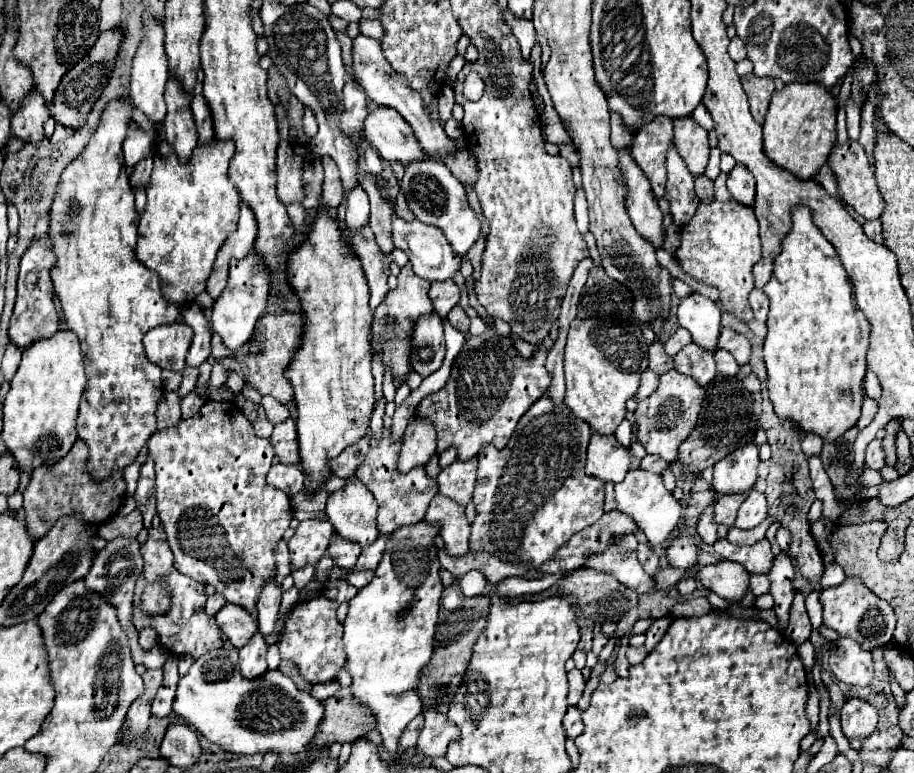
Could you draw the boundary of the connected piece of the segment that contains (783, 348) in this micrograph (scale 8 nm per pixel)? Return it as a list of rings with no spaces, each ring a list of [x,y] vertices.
[[[806,206],[792,210],[792,230],[764,290],[770,298],[764,362],[774,412],[800,430],[834,442],[860,418],[870,322],[856,306],[852,283],[834,246],[816,228]]]

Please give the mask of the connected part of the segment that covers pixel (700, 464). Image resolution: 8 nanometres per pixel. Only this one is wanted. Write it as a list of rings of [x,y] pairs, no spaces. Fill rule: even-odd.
[[[716,376],[706,388],[706,398],[700,410],[698,426],[694,428],[690,438],[680,446],[678,464],[684,470],[692,470],[692,474],[700,474],[704,468],[714,466],[730,452],[742,448],[744,444],[754,442],[754,434],[758,430],[758,418],[752,412],[752,402],[754,402],[752,394],[744,388],[740,378]]]

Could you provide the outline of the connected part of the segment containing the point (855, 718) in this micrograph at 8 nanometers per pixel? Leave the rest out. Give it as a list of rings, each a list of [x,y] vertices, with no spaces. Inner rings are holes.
[[[848,698],[842,706],[842,732],[846,738],[866,738],[876,730],[878,708],[860,698]]]

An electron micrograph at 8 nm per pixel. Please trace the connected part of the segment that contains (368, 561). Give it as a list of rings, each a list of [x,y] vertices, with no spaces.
[[[378,536],[378,540],[374,544],[370,544],[358,558],[354,568],[376,568],[380,562],[380,556],[384,552],[384,546],[388,542],[388,536]]]

